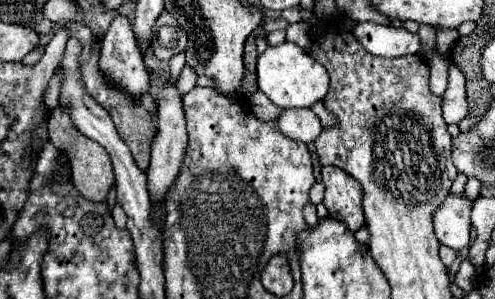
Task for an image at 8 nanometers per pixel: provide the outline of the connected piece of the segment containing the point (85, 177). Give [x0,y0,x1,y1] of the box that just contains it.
[47,106,115,202]

